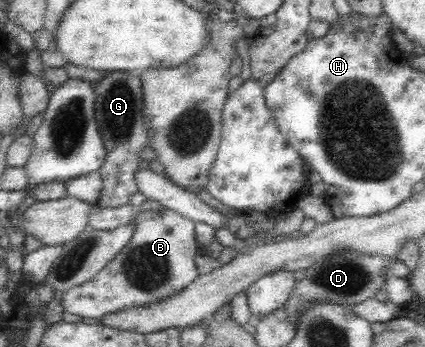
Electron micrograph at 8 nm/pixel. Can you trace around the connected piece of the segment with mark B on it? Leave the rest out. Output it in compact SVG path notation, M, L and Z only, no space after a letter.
M149 205L136 209L134 229L127 244L91 280L72 286L68 291L63 292L60 301L63 312L79 317L99 318L108 312L115 312L131 305L144 305L149 301L182 291L199 275L194 263L194 254L199 248L194 237L194 224L192 220L168 208Z

